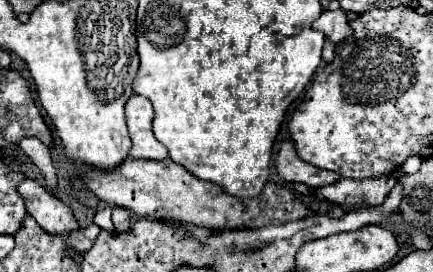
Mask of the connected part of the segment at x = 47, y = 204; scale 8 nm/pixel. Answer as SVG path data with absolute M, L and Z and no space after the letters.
M20 181L16 191L26 203L26 213L50 235L68 235L70 231L78 229L72 209L60 199L52 197L38 181Z

